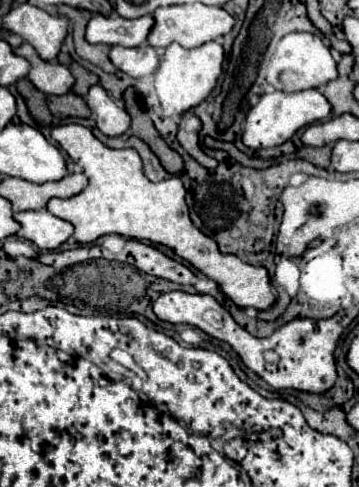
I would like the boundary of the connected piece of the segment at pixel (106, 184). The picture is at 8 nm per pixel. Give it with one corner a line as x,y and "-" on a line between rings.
59,125
51,131
51,137
67,151
67,155
83,167
89,183
87,187
69,199
51,199
47,211
55,217
69,221
75,227
73,237
79,243
93,243
101,235
117,233
127,239
151,241
171,247
181,259
189,261
203,275
217,281
221,291
237,307
269,309
275,303
271,291
271,277
265,267
243,263
235,255
223,255
215,241
201,233
189,219
185,203
185,187
179,177
151,183
143,175
143,163
135,149
109,149
83,125

